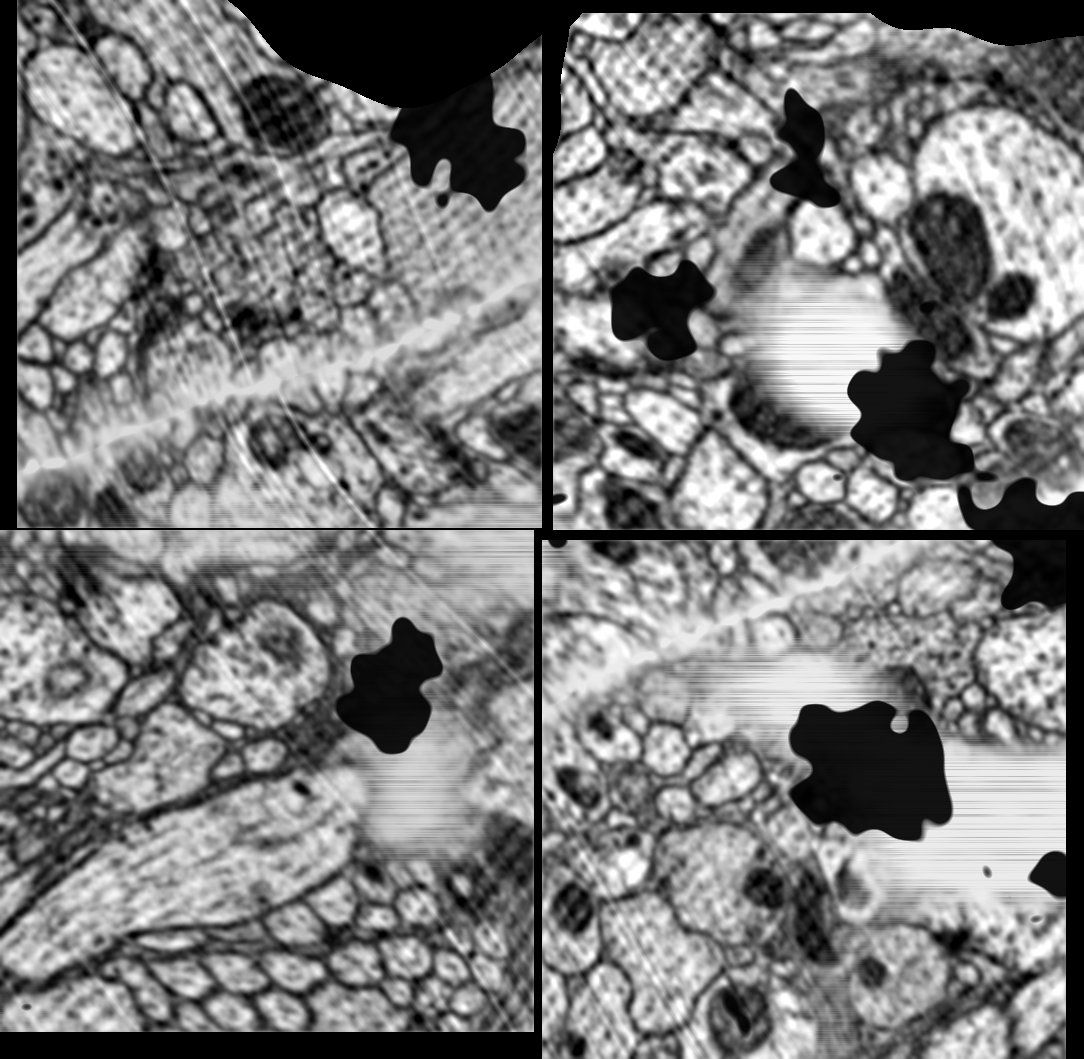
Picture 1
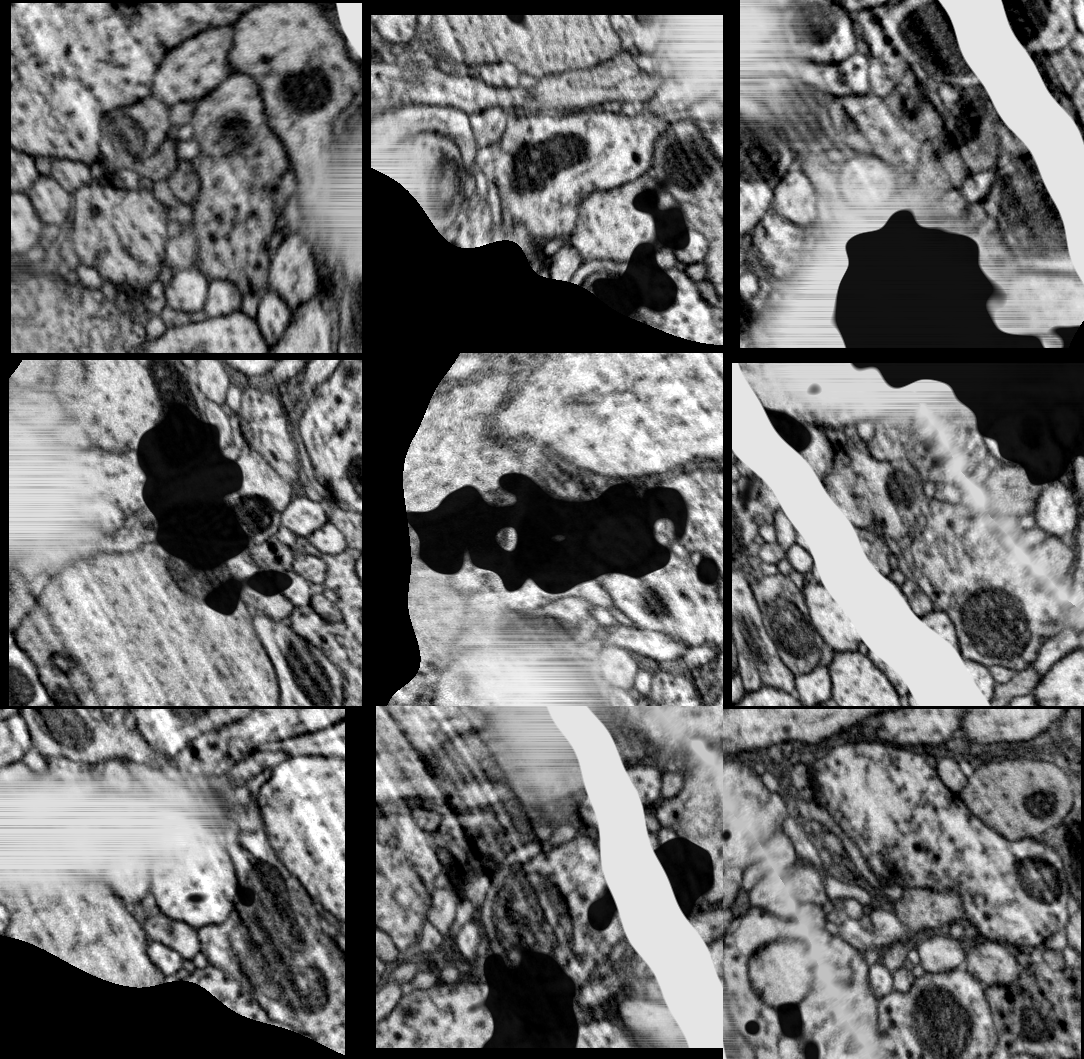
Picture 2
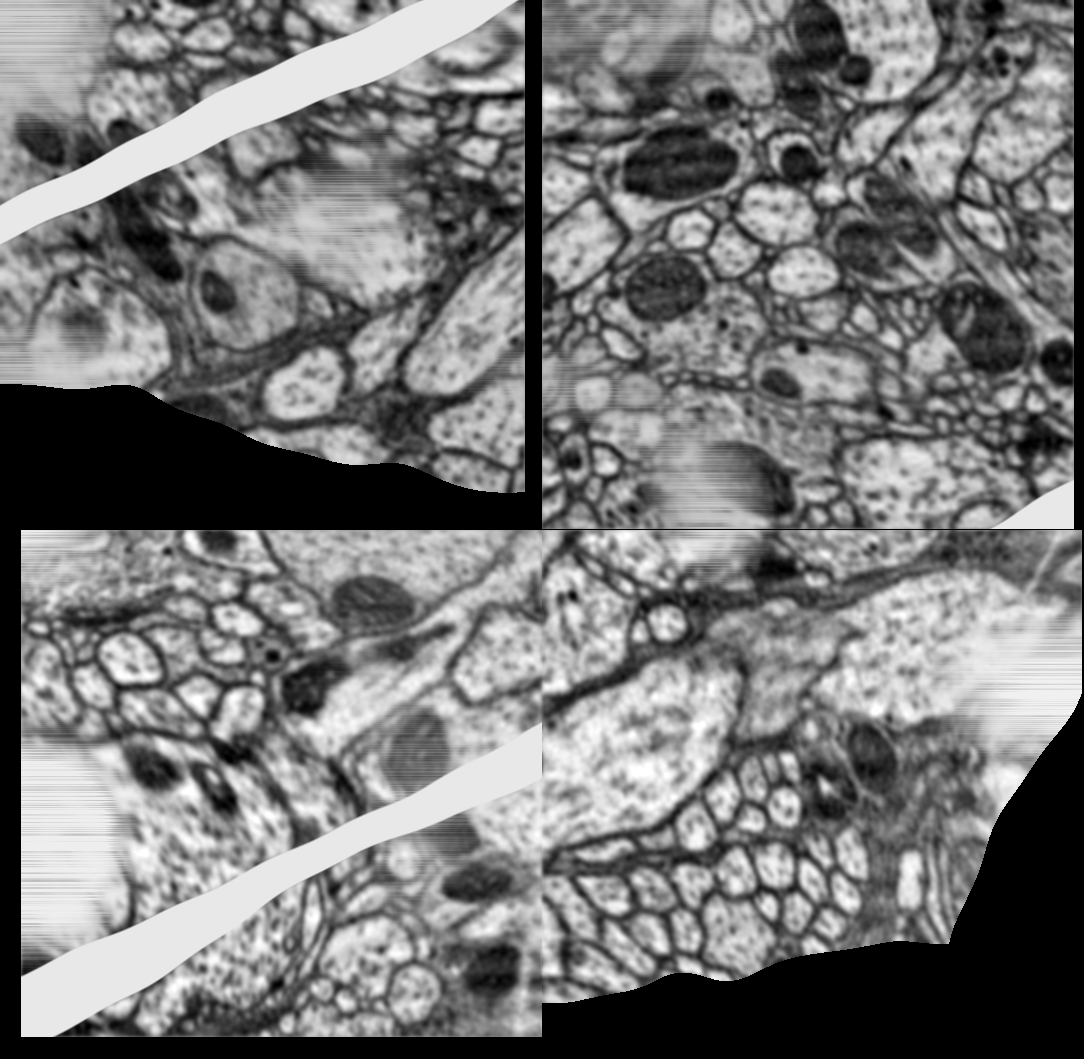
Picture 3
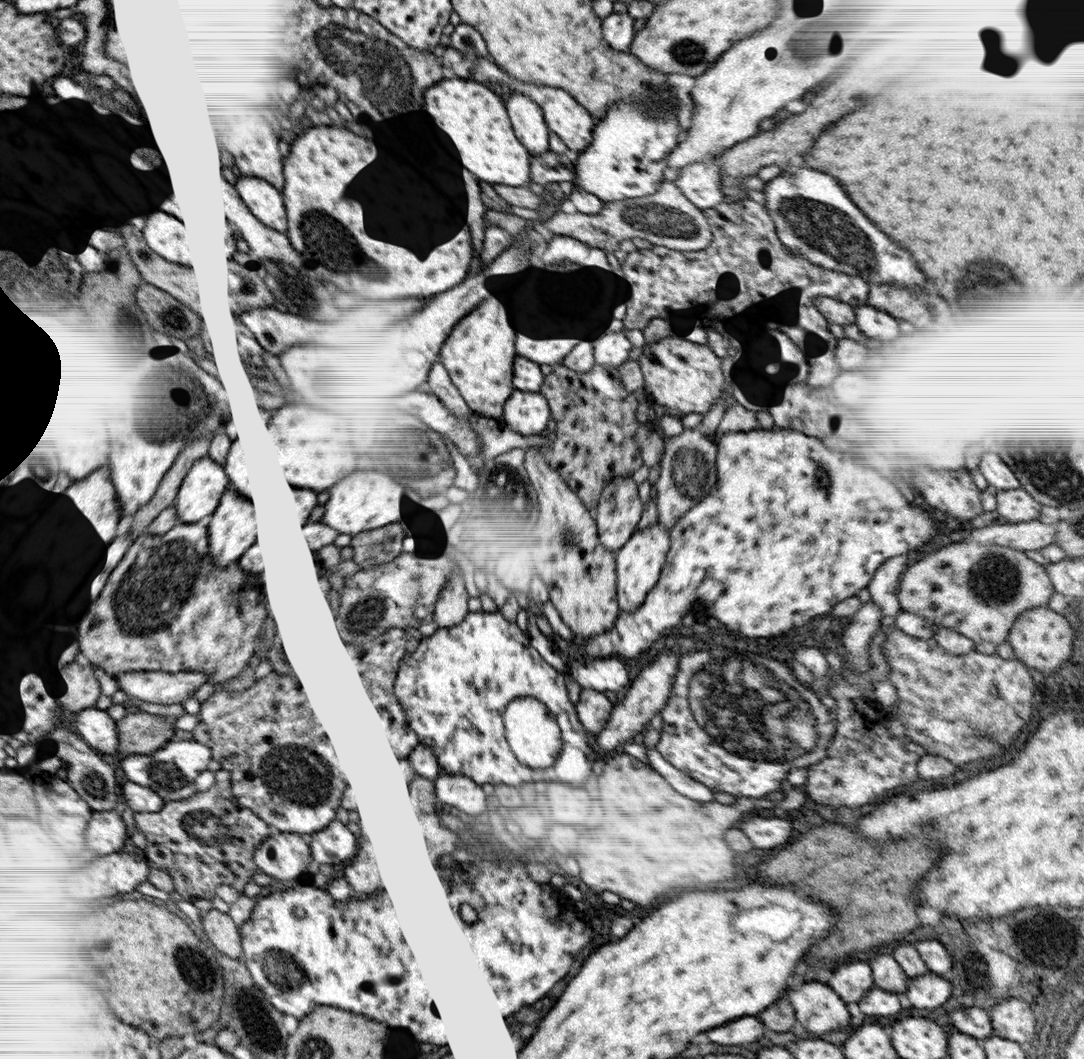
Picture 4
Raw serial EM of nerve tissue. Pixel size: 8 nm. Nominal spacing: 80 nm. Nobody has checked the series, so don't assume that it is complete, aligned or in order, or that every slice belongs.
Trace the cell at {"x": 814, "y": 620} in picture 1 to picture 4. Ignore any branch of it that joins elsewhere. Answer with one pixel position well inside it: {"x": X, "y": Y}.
{"x": 141, "y": 734}

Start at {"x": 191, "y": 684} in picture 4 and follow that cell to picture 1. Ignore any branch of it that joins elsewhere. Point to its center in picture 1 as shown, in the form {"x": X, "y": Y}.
{"x": 754, "y": 586}

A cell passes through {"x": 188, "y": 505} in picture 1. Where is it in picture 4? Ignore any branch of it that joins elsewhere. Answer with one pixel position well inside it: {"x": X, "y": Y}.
{"x": 641, "y": 561}

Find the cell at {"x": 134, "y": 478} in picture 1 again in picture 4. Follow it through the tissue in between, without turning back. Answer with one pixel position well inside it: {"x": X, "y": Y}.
{"x": 619, "y": 518}

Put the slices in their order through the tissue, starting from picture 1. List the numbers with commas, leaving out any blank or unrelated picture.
1, 3, 2, 4

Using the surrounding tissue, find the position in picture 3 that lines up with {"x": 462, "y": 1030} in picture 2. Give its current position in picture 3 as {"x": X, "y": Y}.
{"x": 251, "y": 955}

